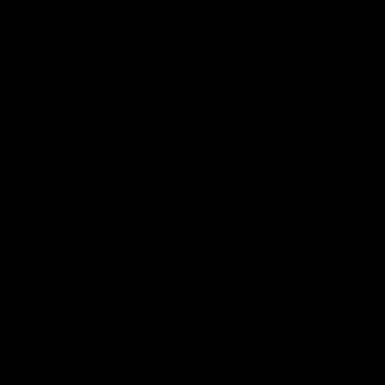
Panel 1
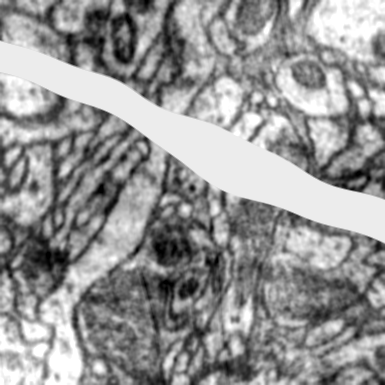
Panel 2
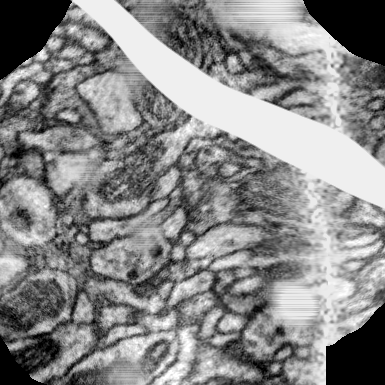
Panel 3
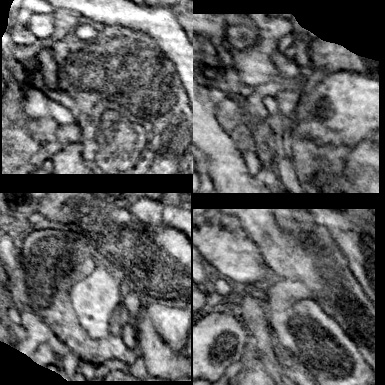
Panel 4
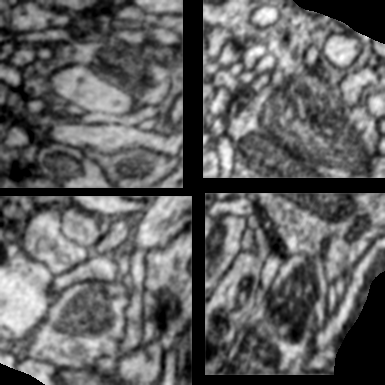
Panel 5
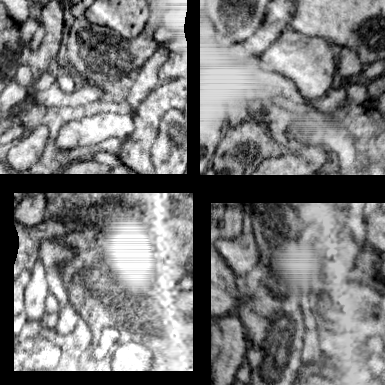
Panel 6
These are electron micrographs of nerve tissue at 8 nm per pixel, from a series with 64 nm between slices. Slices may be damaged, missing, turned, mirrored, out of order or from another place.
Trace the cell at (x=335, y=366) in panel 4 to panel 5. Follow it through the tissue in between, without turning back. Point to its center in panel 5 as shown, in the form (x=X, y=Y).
(x=83, y=319)

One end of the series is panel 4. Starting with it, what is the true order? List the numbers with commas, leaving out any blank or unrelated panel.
4, 2, 3, 6, 5

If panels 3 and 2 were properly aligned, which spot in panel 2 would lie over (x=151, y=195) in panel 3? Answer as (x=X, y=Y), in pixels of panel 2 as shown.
(x=224, y=216)

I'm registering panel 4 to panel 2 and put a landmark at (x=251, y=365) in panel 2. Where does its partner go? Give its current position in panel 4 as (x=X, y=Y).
(x=16, y=201)

